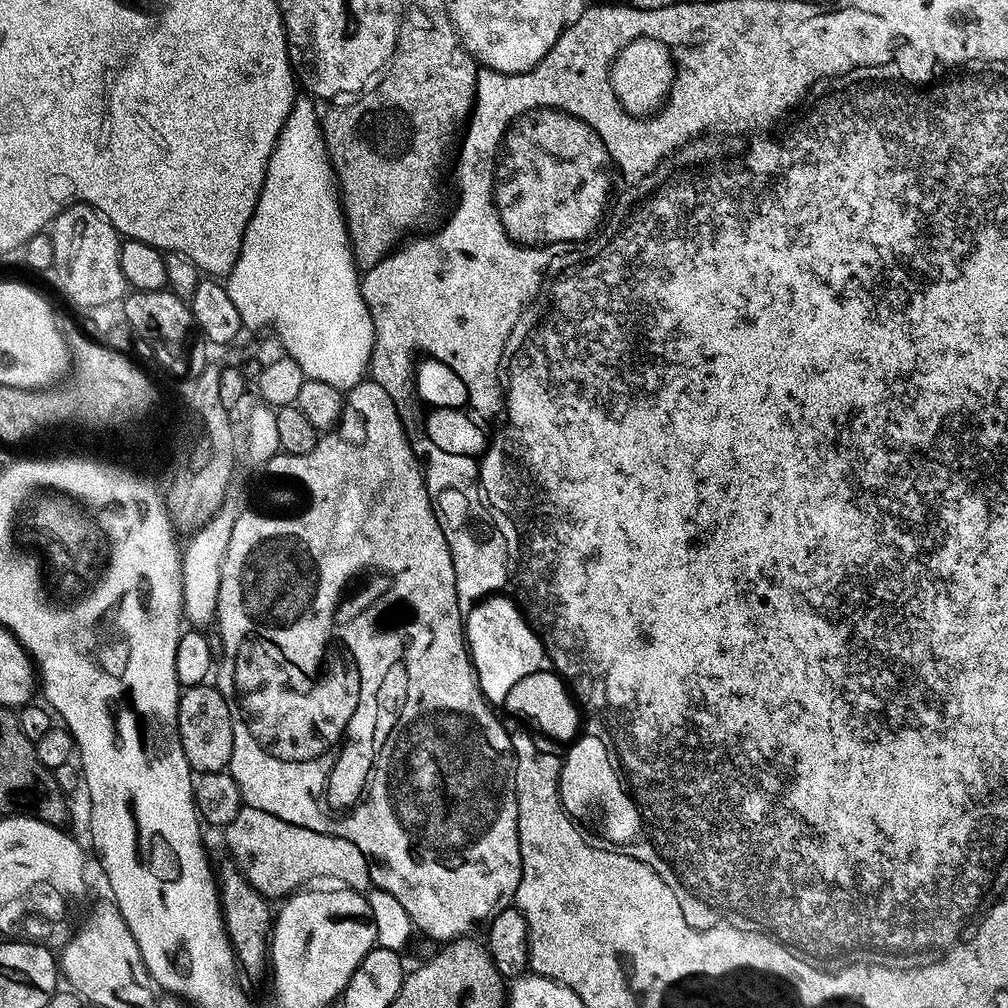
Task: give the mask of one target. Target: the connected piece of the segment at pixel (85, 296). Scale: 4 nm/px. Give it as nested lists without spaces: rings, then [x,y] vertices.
[[[79,202],[68,205],[52,220],[48,233],[53,245],[53,273],[63,294],[77,309],[124,299],[130,289],[121,268],[122,238],[95,208]]]

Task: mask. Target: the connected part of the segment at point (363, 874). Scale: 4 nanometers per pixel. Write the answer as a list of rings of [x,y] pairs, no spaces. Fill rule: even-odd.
[[[247,806],[241,807],[240,813],[226,825],[223,832],[236,867],[244,873],[249,886],[269,901],[283,901],[293,892],[303,889],[307,880],[320,880],[323,876],[356,892],[369,891],[369,857],[364,856],[354,842],[346,842],[346,838],[318,834],[318,830],[306,830],[306,826],[282,822],[282,818],[266,814],[266,810]]]

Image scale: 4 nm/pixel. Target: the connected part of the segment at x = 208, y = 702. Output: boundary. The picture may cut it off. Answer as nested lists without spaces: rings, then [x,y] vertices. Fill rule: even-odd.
[[[211,683],[189,685],[181,691],[178,706],[179,740],[193,773],[204,775],[227,769],[233,756],[233,719],[220,689]]]

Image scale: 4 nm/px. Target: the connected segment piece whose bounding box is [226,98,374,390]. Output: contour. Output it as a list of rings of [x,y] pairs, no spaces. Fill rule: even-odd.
[[[297,99],[293,103],[290,114],[282,126],[282,130],[276,139],[274,150],[268,159],[268,169],[264,175],[264,185],[260,191],[260,197],[256,203],[254,214],[246,226],[246,234],[242,238],[242,246],[238,254],[238,262],[232,267],[231,272],[226,277],[226,287],[230,294],[230,302],[234,302],[234,307],[238,309],[241,325],[248,328],[264,328],[267,324],[272,324],[276,331],[276,336],[280,339],[280,344],[285,348],[287,359],[298,362],[304,375],[310,379],[320,379],[328,382],[341,390],[347,390],[365,379],[372,362],[372,343],[374,342],[374,326],[370,318],[370,310],[364,301],[364,295],[360,292],[361,273],[356,267],[356,261],[352,255],[352,245],[348,242],[348,225],[342,215],[340,201],[338,199],[338,189],[336,178],[332,175],[332,164],[328,160],[328,151],[324,145],[324,136],[320,132],[320,116],[311,99]]]

